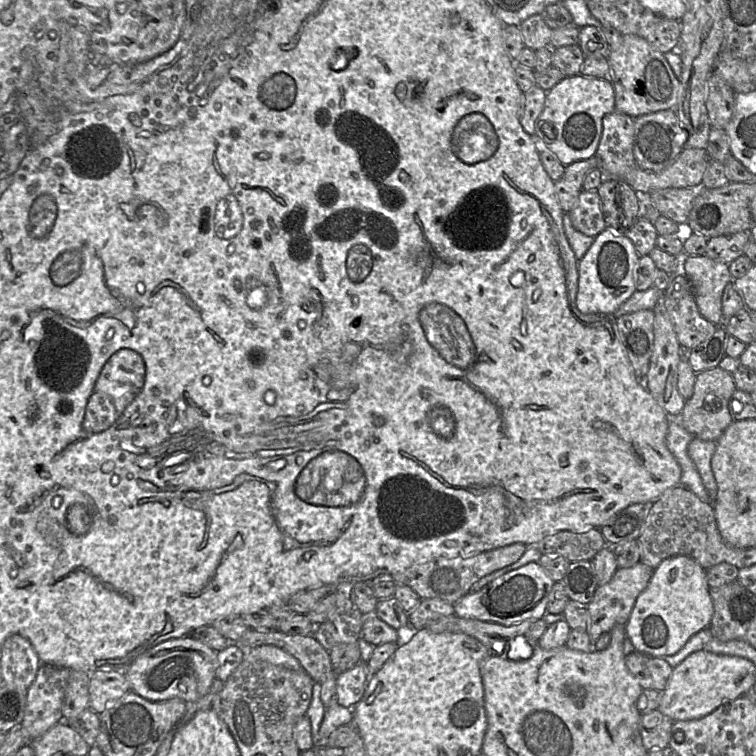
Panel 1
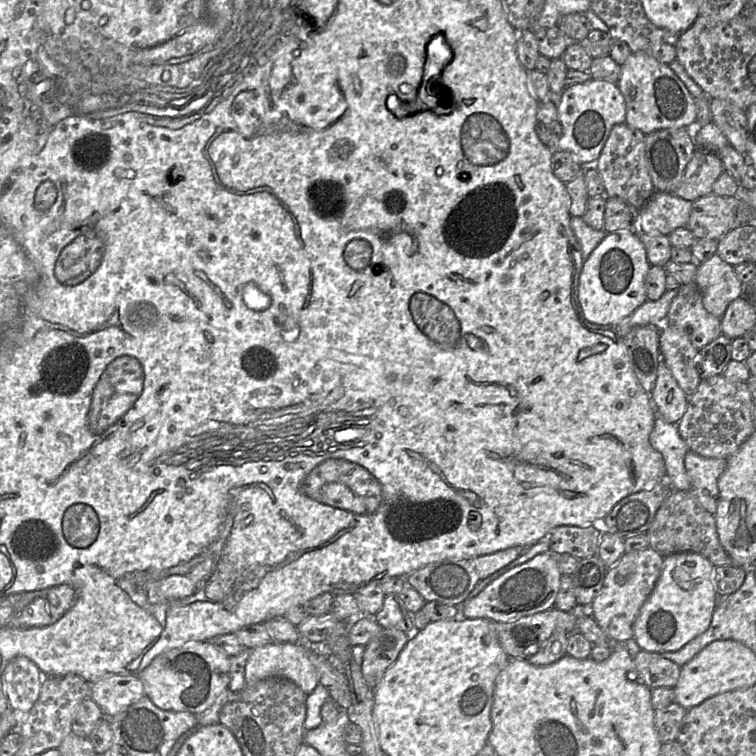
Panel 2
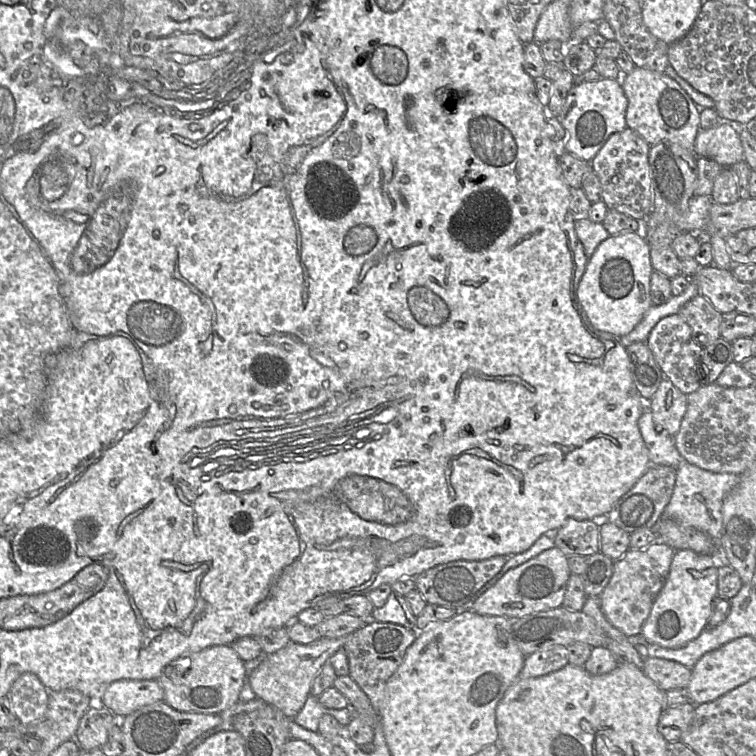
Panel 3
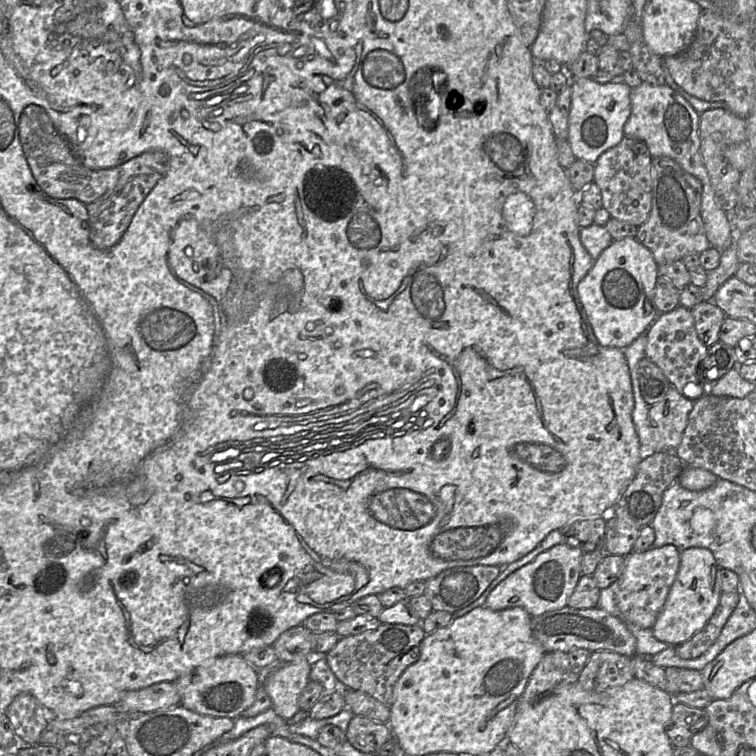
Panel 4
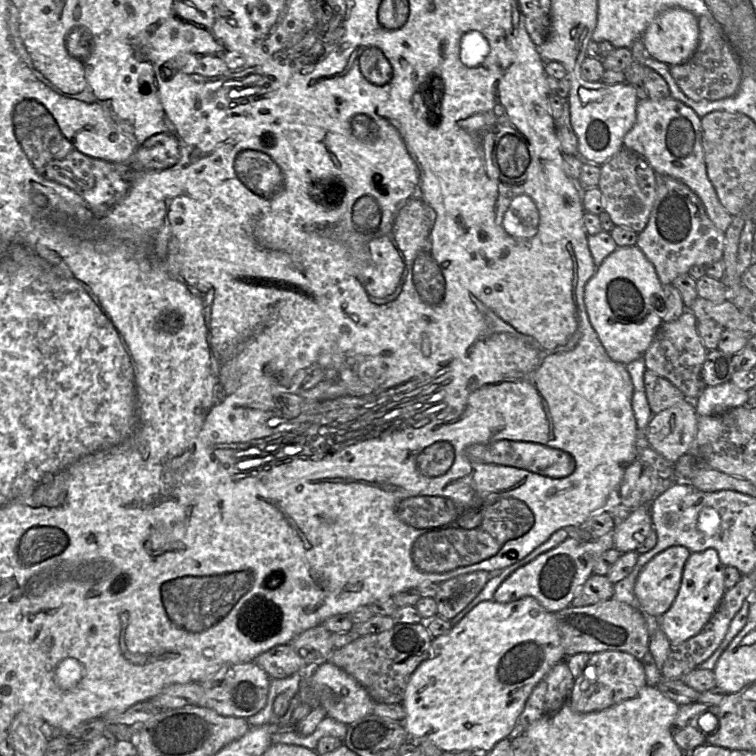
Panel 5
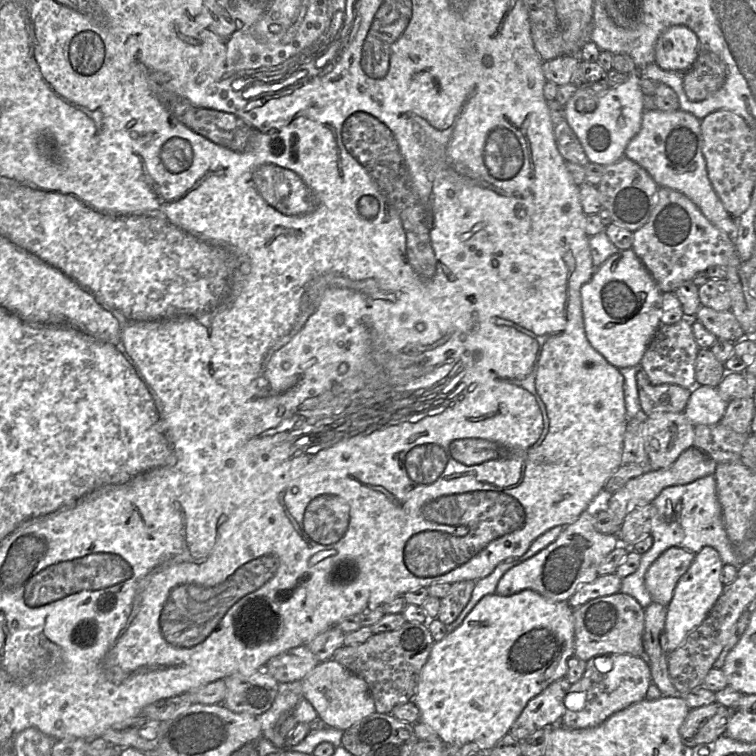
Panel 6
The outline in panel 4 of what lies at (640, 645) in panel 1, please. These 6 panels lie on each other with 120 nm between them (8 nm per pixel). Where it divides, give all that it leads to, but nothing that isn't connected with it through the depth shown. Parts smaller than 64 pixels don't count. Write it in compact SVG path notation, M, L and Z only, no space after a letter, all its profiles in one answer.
M691 547L681 551L678 573L652 627L653 634L658 640L669 646L677 646L706 626L722 594L716 578L718 568L713 553L707 548Z

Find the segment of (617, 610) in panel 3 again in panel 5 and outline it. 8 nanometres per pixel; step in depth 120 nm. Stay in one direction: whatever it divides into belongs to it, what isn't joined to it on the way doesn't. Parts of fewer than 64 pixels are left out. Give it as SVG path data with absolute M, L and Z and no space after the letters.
M671 546L655 555L641 569L634 594L648 614L661 617L670 608L677 596L690 553L684 546Z

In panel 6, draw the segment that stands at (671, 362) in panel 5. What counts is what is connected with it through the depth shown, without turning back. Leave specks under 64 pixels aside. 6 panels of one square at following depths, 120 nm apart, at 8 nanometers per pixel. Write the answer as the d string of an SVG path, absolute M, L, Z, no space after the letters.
M684 317L675 324L660 325L641 359L640 367L654 385L676 384L692 390L697 385L695 361L699 350L693 335L691 319Z

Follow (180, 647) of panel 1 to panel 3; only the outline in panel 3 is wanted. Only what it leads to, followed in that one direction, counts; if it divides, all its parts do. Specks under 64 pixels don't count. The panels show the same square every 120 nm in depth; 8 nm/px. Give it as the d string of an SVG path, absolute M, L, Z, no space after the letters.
M214 645L185 653L169 662L157 680L164 693L163 701L183 712L220 714L239 702L245 665L230 645Z

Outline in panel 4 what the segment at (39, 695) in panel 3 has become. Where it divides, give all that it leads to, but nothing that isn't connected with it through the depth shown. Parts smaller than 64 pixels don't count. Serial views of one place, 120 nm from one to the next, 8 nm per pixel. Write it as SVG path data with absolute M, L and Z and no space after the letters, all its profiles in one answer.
M28 693L19 694L7 709L19 745L36 745L48 728L51 713Z

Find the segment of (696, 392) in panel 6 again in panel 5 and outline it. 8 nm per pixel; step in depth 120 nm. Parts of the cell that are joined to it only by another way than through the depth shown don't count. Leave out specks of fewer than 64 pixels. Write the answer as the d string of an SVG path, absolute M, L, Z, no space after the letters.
M727 381L720 385L706 386L694 405L698 416L723 414L735 407L746 405L748 392Z

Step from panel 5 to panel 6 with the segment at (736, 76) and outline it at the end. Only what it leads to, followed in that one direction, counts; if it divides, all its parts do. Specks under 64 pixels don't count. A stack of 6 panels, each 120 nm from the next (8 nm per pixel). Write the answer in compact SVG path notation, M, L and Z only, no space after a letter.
M700 51L692 66L683 73L683 89L692 101L701 101L725 82L727 66L715 53Z

